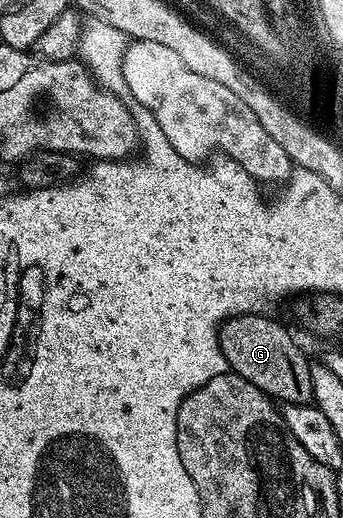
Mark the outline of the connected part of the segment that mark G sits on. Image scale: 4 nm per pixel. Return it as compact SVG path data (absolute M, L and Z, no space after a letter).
M259 312L241 313L225 320L218 328L218 336L226 367L245 381L251 382L270 399L284 404L308 404L313 400L312 363L309 364L296 340L281 323L259 315Z

